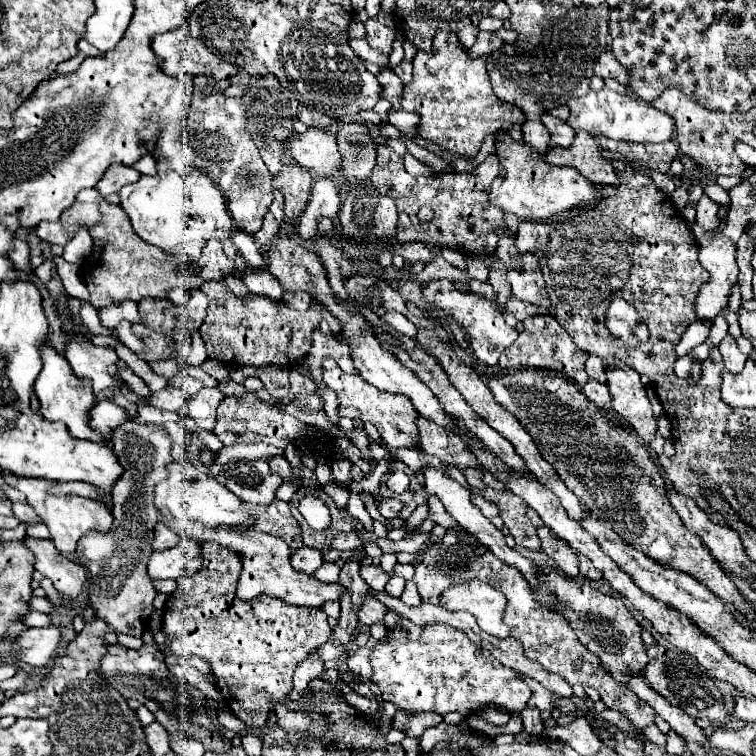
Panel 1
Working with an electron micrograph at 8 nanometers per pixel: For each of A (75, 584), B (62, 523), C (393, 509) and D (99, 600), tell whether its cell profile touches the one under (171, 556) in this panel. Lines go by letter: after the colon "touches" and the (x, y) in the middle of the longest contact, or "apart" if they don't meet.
A: apart
B: apart
C: apart
D: touches (147, 565)

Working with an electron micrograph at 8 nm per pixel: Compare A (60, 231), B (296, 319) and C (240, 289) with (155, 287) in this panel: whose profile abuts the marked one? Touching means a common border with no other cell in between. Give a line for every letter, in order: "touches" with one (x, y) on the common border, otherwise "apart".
A: touches (96, 207)
B: touches (211, 280)
C: touches (227, 274)

